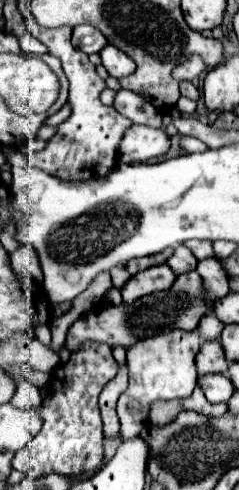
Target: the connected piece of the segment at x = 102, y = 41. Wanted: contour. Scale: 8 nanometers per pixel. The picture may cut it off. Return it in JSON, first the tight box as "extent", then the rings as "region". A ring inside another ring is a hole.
{"extent":[72,25,108,55],"region":[[[78,25],[74,27],[72,33],[72,45],[90,55],[90,53],[100,53],[108,45],[108,41],[100,29],[92,25]]]}

